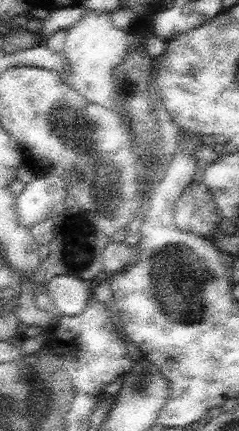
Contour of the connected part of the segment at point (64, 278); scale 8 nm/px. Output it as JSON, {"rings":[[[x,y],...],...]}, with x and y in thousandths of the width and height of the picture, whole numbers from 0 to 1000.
{"rings":[[[259,636],[197,657],[197,673],[243,722],[276,733],[343,731],[377,705],[385,664],[339,643]]]}

